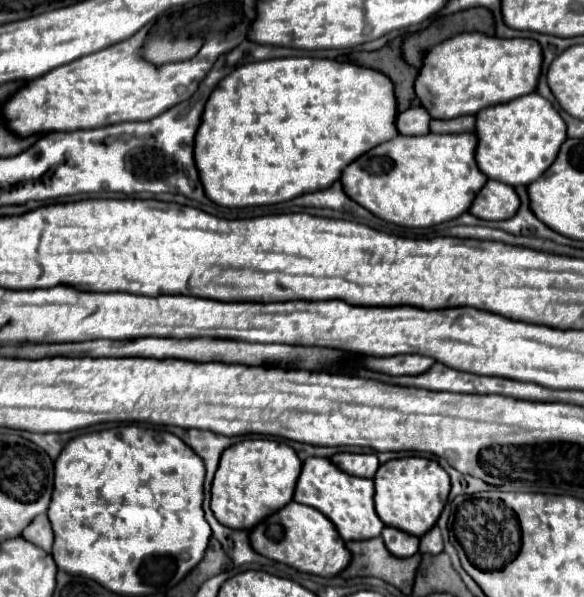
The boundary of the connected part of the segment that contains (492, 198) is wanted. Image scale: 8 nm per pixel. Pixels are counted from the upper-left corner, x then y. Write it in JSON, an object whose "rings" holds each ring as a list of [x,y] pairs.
{"rings":[[[486,181],[482,191],[474,197],[474,203],[470,205],[470,213],[486,219],[486,221],[502,221],[510,219],[520,207],[520,199],[512,187],[506,187],[506,183],[498,181]]]}

